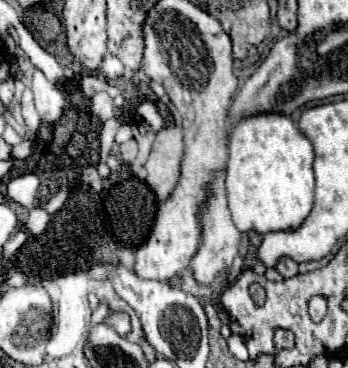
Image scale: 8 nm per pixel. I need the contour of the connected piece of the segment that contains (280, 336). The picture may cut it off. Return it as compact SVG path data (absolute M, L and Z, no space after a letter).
M277 330L275 332L275 346L277 348L293 348L295 346L295 342L293 342L293 332L289 332L289 330Z

